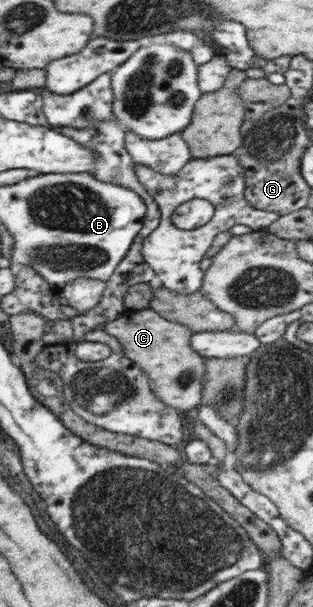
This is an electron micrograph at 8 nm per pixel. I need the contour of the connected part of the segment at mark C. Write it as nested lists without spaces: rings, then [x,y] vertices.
[[[149,308],[123,312],[115,320],[105,323],[104,331],[115,336],[126,358],[147,374],[149,387],[166,406],[178,410],[198,409],[207,382],[208,360],[198,355],[191,345],[194,334],[191,325],[167,320]]]

